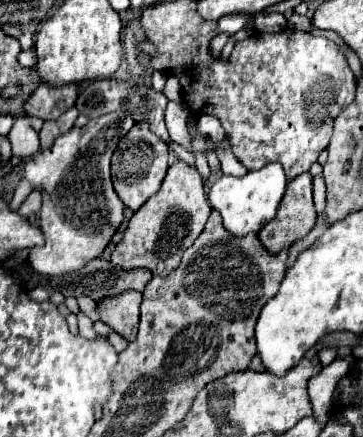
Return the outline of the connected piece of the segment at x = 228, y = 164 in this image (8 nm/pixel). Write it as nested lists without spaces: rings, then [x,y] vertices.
[[[226,136],[224,138],[224,142],[216,148],[218,152],[218,160],[220,160],[220,164],[222,164],[222,172],[224,174],[236,174],[236,176],[244,176],[248,170],[244,168],[244,164],[234,156],[234,152],[232,152],[232,146],[230,146],[230,138]]]

